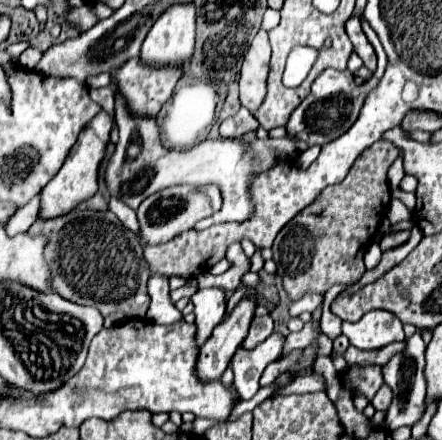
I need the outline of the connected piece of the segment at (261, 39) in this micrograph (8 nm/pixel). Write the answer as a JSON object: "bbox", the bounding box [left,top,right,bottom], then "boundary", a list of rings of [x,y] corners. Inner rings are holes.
{"bbox":[240,29,270,113],"boundary":[[[260,29],[244,55],[244,65],[240,71],[240,103],[252,113],[262,105],[267,93],[268,61],[270,43],[264,29]]]}

